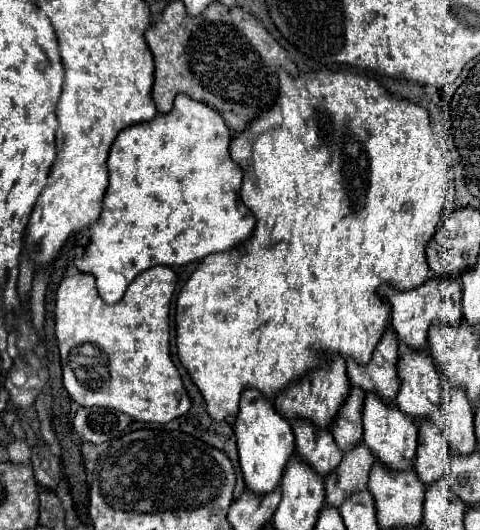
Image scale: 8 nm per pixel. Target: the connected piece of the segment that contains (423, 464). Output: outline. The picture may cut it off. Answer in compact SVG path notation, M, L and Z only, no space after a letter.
M423 420L419 424L419 446L415 456L415 472L425 486L443 480L449 472L451 452L445 444L445 436L435 422Z

